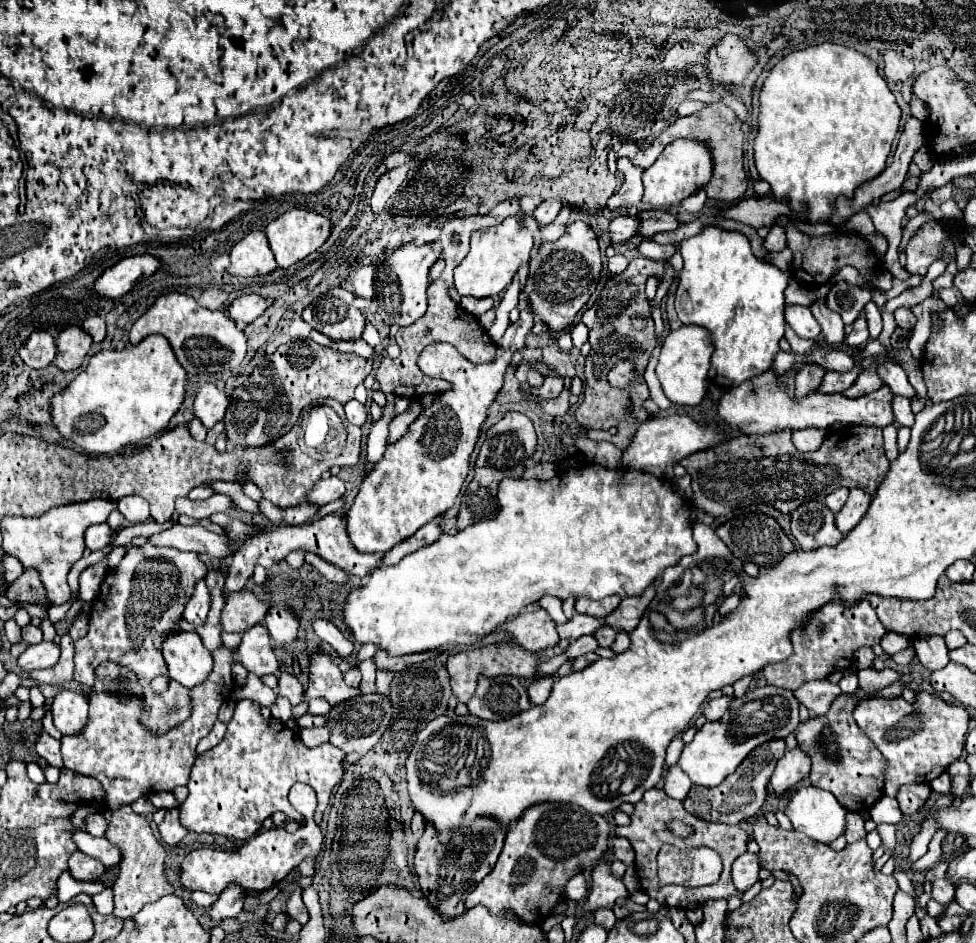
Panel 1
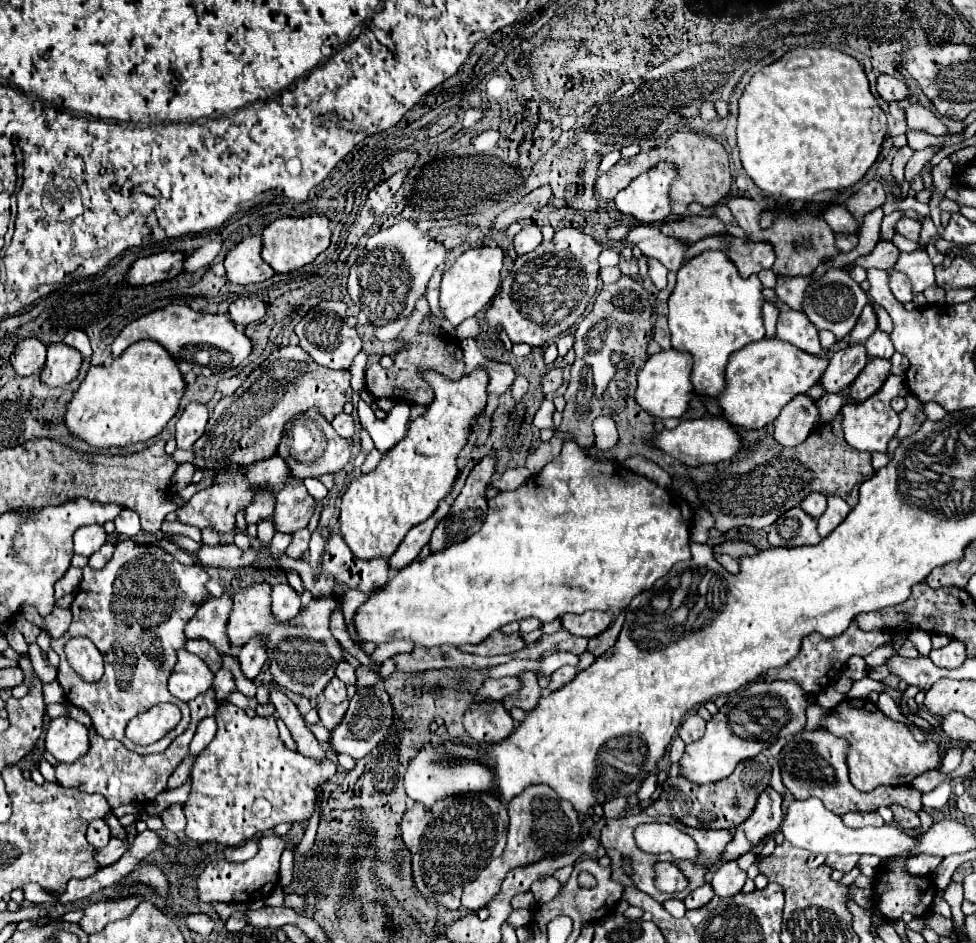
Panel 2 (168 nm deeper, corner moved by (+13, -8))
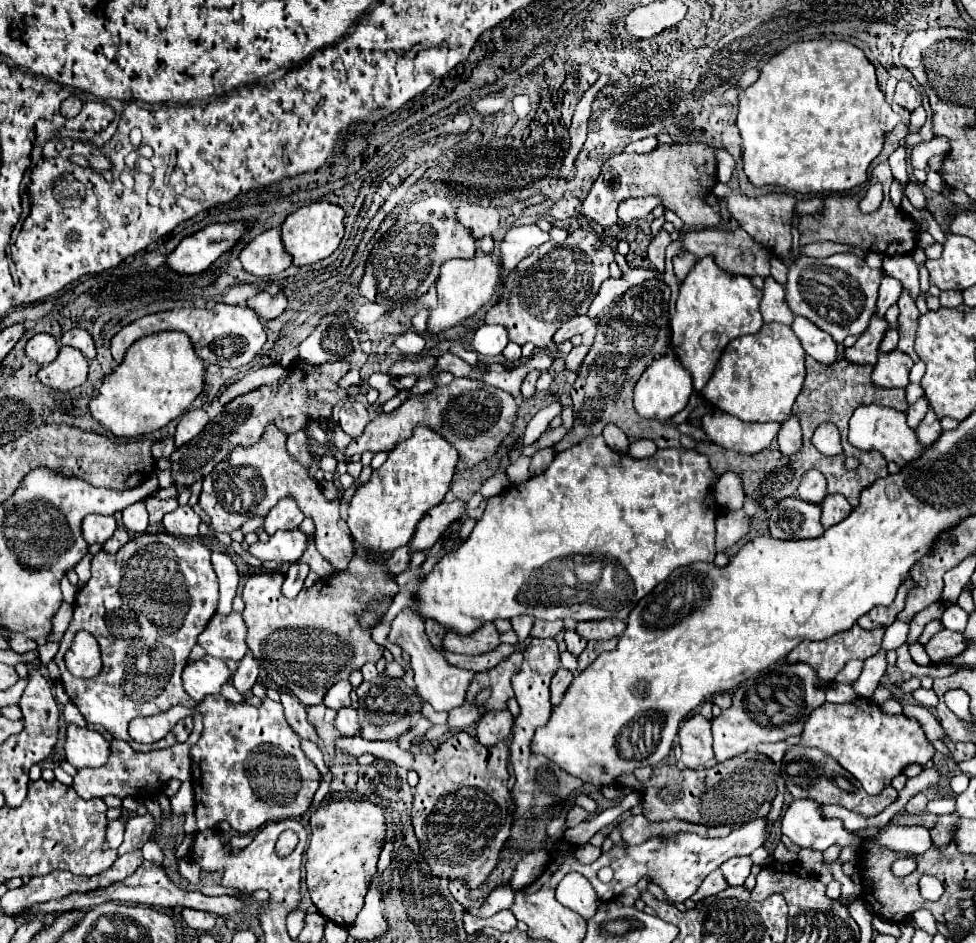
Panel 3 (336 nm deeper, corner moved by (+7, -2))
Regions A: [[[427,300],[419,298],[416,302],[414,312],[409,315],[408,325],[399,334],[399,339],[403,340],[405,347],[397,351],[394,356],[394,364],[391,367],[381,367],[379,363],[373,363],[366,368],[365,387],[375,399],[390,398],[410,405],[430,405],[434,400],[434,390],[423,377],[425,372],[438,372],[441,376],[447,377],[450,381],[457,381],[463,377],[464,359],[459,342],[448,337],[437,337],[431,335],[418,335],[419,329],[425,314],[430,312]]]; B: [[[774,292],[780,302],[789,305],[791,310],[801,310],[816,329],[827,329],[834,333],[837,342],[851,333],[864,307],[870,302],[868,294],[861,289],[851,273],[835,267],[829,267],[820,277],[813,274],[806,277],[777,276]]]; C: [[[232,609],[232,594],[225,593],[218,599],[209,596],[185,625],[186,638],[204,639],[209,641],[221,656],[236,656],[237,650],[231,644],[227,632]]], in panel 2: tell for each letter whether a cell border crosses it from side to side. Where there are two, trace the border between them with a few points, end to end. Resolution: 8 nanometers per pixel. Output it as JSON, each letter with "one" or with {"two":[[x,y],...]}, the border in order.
{"A":"one","B":{"two":[[809,276],[810,282],[804,290],[803,299],[800,302],[801,309]]},"C":"one"}

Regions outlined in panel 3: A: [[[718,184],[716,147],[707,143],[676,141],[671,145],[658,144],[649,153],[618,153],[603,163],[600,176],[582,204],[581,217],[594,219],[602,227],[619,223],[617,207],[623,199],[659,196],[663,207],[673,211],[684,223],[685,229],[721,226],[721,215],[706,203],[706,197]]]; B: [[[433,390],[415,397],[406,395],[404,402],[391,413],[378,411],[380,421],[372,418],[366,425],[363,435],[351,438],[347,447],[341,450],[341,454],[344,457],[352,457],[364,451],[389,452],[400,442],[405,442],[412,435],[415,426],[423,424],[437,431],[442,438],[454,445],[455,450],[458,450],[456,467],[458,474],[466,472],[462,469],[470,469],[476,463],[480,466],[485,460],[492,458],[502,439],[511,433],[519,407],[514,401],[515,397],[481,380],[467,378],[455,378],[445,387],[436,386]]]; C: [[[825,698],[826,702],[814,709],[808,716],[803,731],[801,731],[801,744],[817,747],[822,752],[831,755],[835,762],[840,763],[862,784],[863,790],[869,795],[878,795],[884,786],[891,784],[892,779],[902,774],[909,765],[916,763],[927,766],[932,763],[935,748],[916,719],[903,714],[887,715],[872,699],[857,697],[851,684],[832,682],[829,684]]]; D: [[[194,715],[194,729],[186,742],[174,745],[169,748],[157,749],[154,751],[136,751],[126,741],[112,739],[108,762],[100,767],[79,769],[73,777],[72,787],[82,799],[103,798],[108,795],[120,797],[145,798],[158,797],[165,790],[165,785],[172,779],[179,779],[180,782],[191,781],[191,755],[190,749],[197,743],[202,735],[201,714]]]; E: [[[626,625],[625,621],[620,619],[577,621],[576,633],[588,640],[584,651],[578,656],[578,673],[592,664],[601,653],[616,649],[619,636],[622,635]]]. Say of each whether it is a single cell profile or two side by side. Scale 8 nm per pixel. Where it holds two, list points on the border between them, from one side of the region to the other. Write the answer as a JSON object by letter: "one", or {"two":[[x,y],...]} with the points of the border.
{"A":"one","B":"one","C":{"two":[[857,697],[853,701],[847,702],[826,702]]},"D":"one","E":{"two":[[618,636],[603,639],[588,641]]}}

